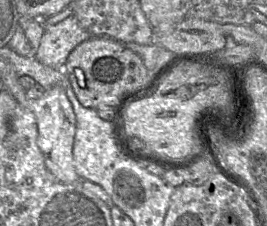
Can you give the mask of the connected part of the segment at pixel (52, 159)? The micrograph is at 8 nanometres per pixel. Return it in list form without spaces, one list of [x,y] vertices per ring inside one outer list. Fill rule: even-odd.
[[[62,87],[46,89],[44,95],[39,99],[27,99],[25,107],[36,118],[38,129],[37,145],[44,157],[45,166],[48,171],[62,183],[72,184],[81,182],[85,190],[94,194],[101,201],[108,204],[109,207],[113,206],[109,195],[99,185],[88,180],[82,180],[75,170],[72,149],[76,132],[76,117]]]

